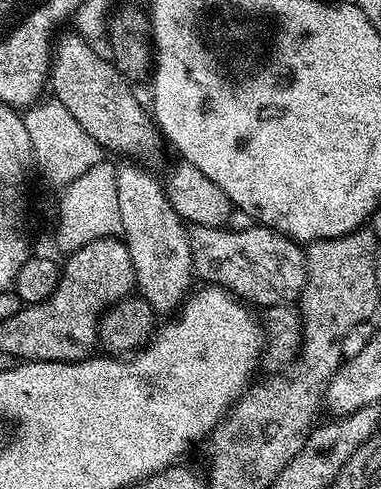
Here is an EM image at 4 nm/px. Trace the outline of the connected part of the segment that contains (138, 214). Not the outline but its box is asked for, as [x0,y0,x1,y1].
[116,164,195,316]

